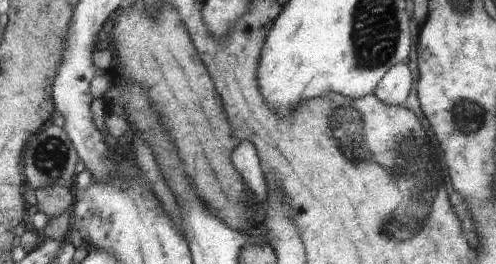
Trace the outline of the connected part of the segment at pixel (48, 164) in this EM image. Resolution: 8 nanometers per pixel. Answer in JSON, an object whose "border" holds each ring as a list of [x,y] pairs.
{"border":[[[52,122],[44,132],[38,132],[29,139],[29,146],[25,152],[25,175],[32,189],[44,185],[60,185],[72,188],[76,174],[74,166],[77,160],[77,152],[71,143],[69,136],[61,126]]]}

